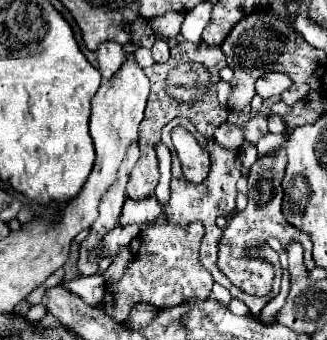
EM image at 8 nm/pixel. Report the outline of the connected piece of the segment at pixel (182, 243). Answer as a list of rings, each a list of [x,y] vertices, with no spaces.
[[[191,223],[187,227],[179,227],[179,225],[143,227],[139,231],[139,237],[135,237],[129,245],[131,253],[133,253],[133,261],[129,261],[123,277],[105,287],[105,299],[103,299],[101,311],[105,315],[109,315],[113,321],[125,323],[131,307],[137,303],[149,303],[153,307],[175,307],[187,299],[207,299],[211,295],[213,279],[211,279],[211,273],[207,273],[207,269],[199,263],[199,243],[201,243],[203,233],[205,233],[203,225],[199,225],[199,223]]]

